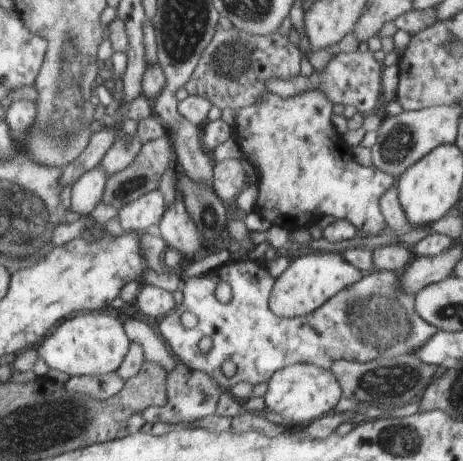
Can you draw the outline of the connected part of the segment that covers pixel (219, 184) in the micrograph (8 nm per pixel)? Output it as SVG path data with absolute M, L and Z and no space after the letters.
M222 160L213 166L214 193L227 204L240 194L246 185L246 172L242 164L235 160Z

